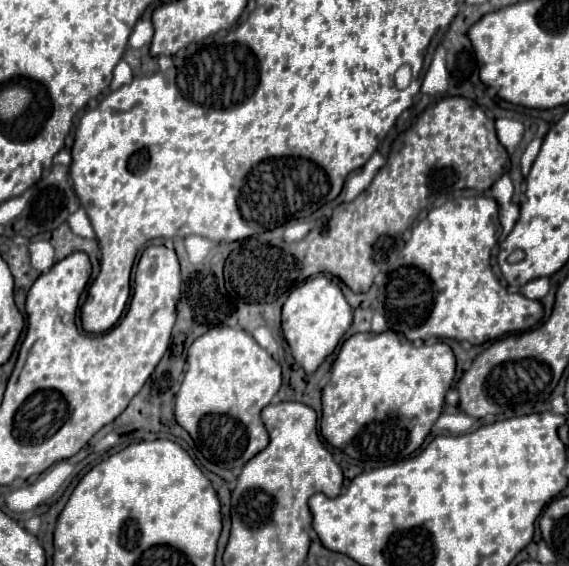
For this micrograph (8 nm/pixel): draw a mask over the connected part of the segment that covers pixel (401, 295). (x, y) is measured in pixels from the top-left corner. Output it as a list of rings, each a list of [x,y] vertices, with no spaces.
[[[458,197],[432,209],[414,229],[400,255],[400,265],[390,273],[386,285],[386,321],[388,327],[408,341],[428,339],[428,335],[470,341],[480,345],[494,341],[504,333],[526,331],[540,323],[544,309],[540,301],[526,299],[522,293],[508,293],[500,287],[490,267],[490,251],[498,241],[498,203],[490,197]]]

